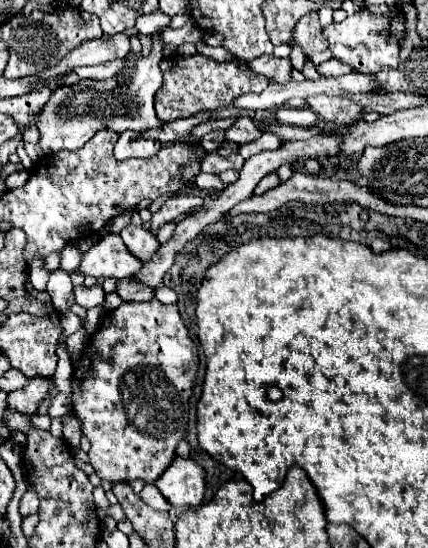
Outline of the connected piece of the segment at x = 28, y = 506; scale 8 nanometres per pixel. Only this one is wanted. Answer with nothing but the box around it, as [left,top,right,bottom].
[20,488,40,516]

